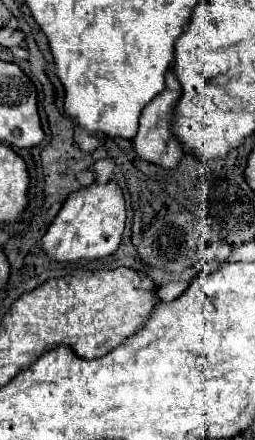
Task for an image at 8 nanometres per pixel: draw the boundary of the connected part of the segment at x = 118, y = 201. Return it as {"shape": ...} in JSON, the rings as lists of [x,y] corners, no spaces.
{"shape":[[[107,182],[105,186],[91,184],[85,190],[73,192],[53,224],[43,236],[43,250],[55,262],[77,262],[77,260],[95,260],[111,256],[121,242],[121,234],[125,228],[125,198],[121,188],[115,182]]]}

